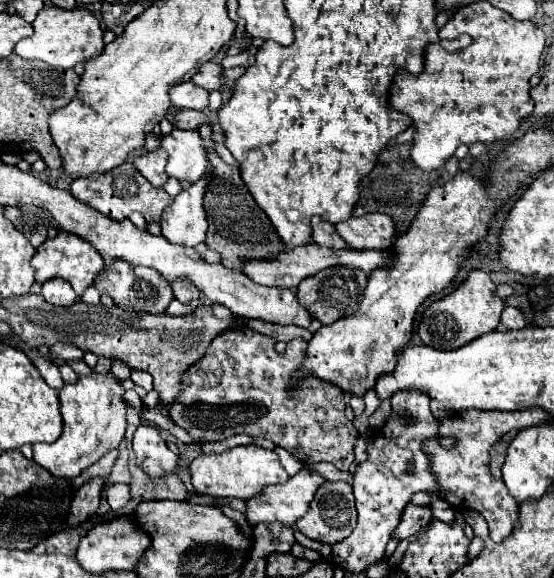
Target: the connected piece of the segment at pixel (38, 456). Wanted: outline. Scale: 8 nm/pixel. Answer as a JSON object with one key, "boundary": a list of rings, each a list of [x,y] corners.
{"boundary":[[[112,370],[96,372],[88,376],[78,376],[74,384],[64,384],[58,392],[60,408],[64,416],[64,432],[52,444],[36,444],[34,446],[34,460],[36,464],[44,466],[52,476],[74,478],[84,468],[92,466],[100,460],[106,452],[116,450],[126,432],[126,412],[128,402],[124,400],[126,388],[114,376]]]}

